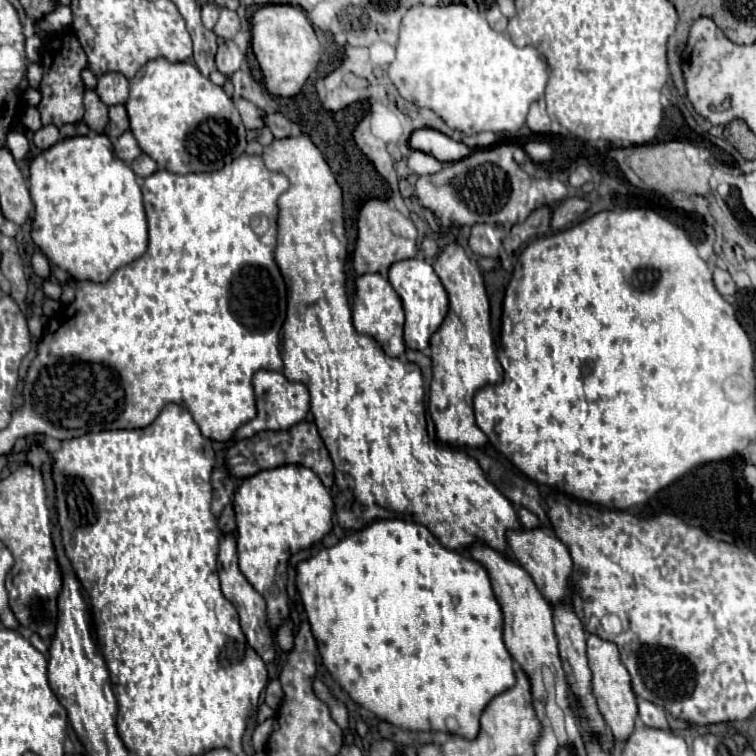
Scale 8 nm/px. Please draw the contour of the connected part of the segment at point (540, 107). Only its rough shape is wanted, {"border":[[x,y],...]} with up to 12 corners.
{"border":[[544,103],[530,107],[526,125],[532,133],[550,133]]}

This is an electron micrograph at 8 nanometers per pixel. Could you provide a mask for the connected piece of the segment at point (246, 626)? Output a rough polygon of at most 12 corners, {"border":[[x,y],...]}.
{"border":[[234,535],[220,539],[218,573],[248,645],[276,655],[264,597],[238,569]]}

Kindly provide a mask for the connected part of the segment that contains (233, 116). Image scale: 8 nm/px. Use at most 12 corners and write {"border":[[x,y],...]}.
{"border":[[148,61],[126,111],[180,175],[246,149],[234,101],[188,61]]}

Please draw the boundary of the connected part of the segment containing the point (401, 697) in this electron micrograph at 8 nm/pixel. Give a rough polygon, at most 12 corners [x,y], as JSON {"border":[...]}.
{"border":[[380,519],[296,567],[322,663],[474,739],[516,683],[486,569]]}

